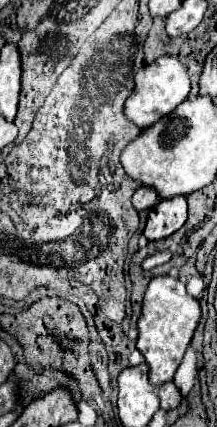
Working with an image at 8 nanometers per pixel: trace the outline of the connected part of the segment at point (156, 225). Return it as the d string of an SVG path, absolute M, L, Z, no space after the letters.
M185 197L161 199L147 215L143 235L147 241L159 241L173 235L187 221L187 201Z

